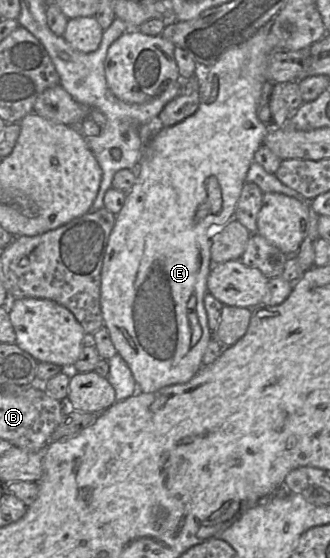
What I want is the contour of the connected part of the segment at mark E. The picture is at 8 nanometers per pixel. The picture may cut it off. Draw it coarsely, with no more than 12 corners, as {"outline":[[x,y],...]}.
{"outline":[[270,21],[194,76],[115,217],[103,325],[138,391],[214,333],[211,233],[269,132]]}

